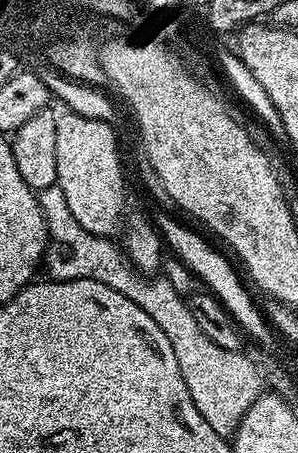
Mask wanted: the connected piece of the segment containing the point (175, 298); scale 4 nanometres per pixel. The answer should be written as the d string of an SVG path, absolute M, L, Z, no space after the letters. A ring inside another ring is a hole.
M50 187L38 192L41 213L47 222L47 254L45 271L52 280L92 279L101 281L101 285L109 285L109 289L117 289L117 293L125 293L129 301L133 301L153 321L157 321L159 335L169 337L169 345L173 345L173 354L177 357L177 365L181 365L181 377L185 377L185 386L189 389L189 397L193 397L193 405L197 405L197 413L205 417L205 422L221 436L234 436L241 425L241 417L253 405L253 401L261 394L261 371L254 367L250 354L242 350L230 351L221 349L221 345L213 345L189 313L187 299L175 292L175 287L167 279L144 277L129 265L129 260L118 246L114 247L110 238L94 235L83 229L73 217L62 189Z

